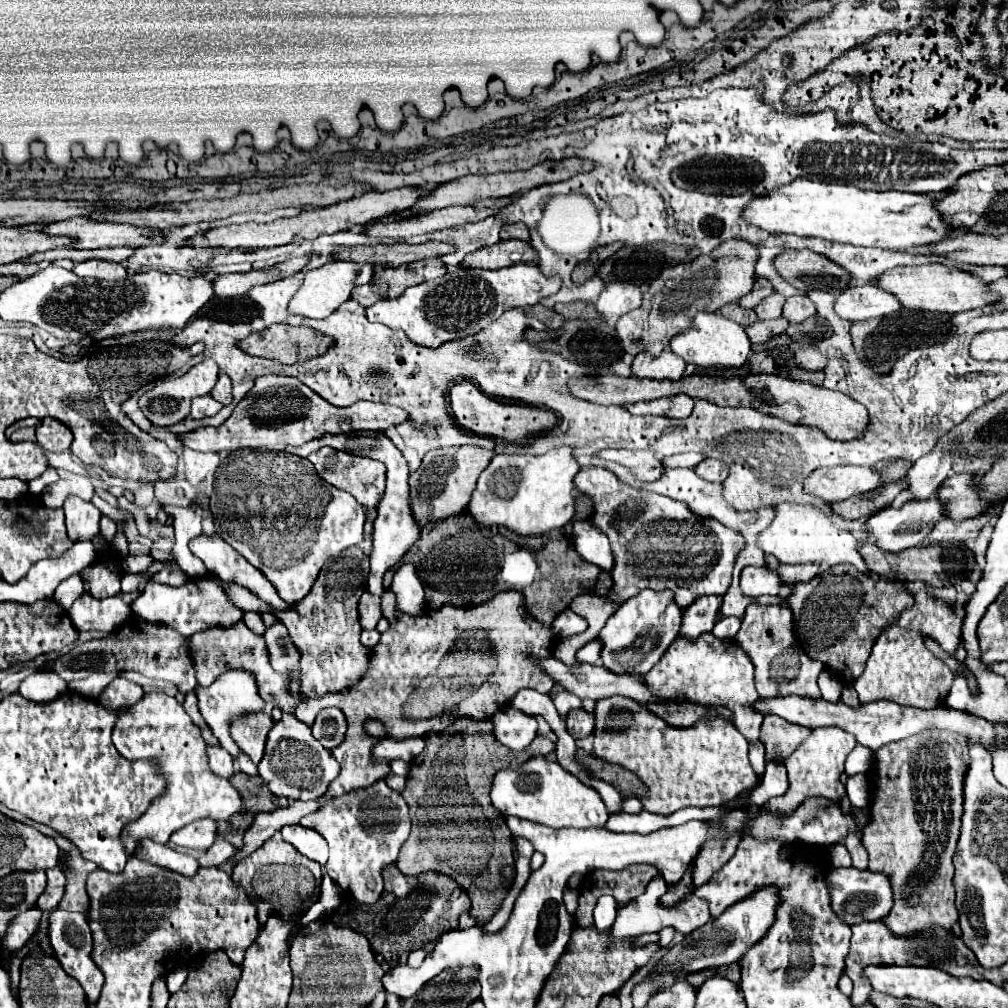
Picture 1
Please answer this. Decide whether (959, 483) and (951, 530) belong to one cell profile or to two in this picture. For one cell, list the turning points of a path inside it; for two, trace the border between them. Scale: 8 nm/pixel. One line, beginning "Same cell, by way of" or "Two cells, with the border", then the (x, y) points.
Two cells, with the border (944, 516), (953, 519), (954, 522), (959, 522), (970, 518), (975, 518), (976, 516), (985, 513), (986, 510)

